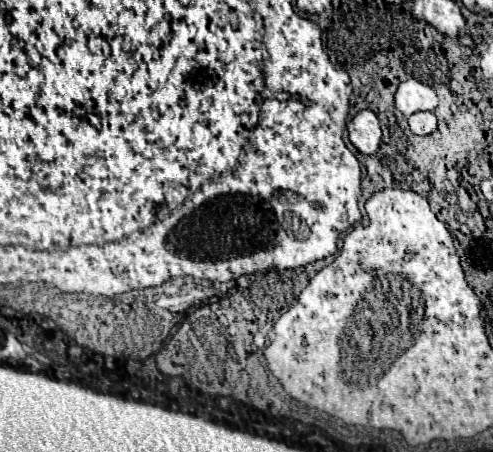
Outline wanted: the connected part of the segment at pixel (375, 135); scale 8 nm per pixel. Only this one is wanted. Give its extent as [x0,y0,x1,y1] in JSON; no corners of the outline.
[350,108,382,154]

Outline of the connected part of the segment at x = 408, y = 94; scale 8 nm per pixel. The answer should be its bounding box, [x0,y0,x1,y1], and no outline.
[396,80,438,116]

